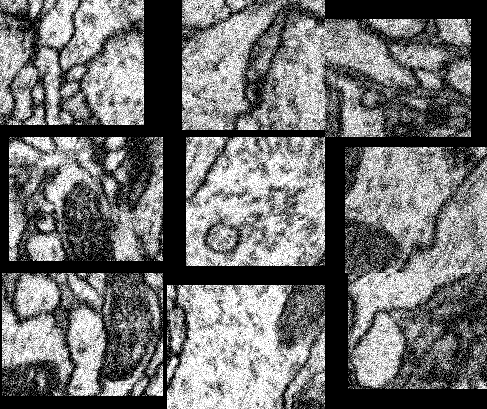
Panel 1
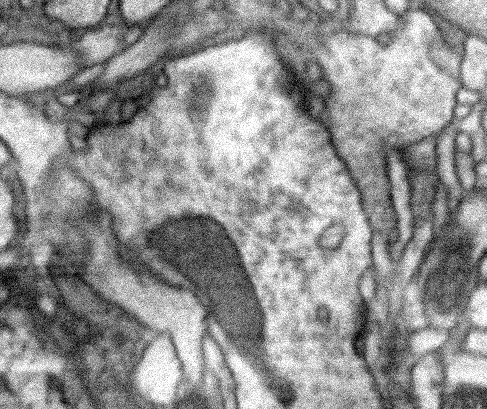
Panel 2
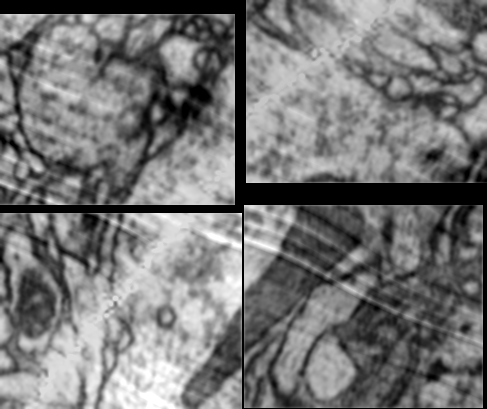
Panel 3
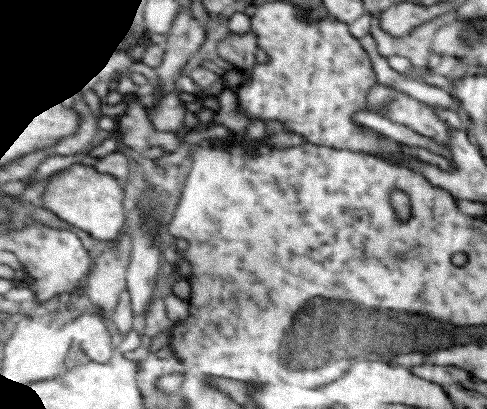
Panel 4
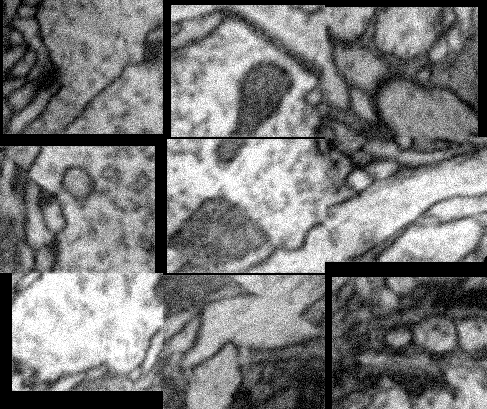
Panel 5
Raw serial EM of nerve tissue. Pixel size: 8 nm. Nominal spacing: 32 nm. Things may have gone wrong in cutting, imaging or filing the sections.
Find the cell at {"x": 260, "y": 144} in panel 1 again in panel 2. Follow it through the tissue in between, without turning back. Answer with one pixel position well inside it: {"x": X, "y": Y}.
{"x": 221, "y": 150}

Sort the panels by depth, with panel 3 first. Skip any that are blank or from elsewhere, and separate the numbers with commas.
3, 4, 2, 5, 1

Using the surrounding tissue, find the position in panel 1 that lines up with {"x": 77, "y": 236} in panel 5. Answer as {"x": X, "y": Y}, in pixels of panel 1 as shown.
{"x": 189, "y": 295}

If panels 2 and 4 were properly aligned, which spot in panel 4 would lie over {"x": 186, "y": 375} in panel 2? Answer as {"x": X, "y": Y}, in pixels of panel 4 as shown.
{"x": 433, "y": 407}

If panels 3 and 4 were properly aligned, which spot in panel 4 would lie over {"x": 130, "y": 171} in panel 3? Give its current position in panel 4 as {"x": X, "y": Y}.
{"x": 331, "y": 139}

